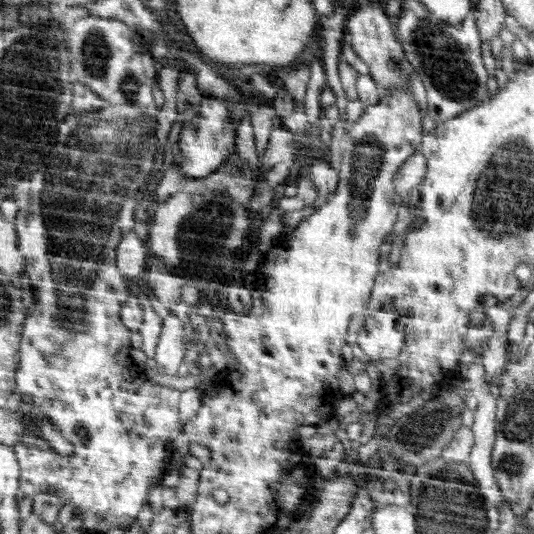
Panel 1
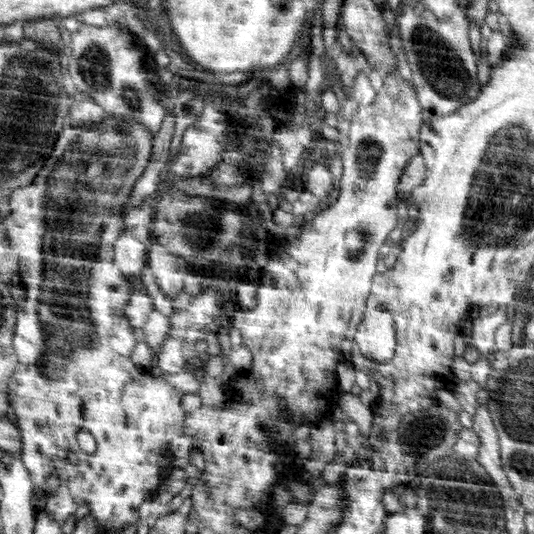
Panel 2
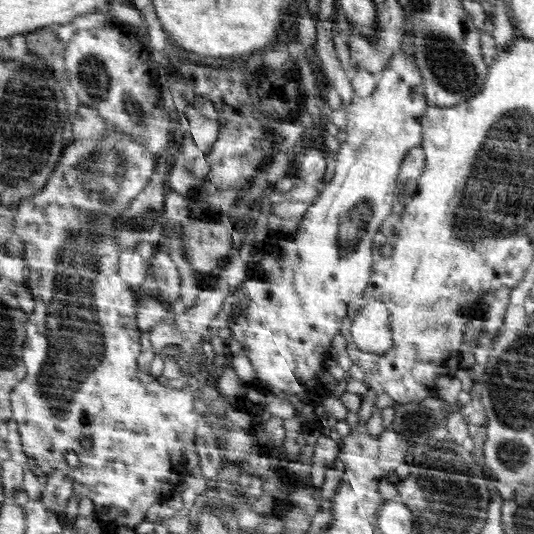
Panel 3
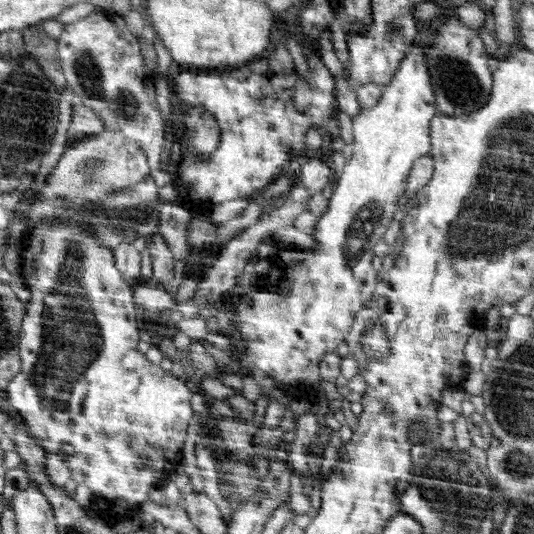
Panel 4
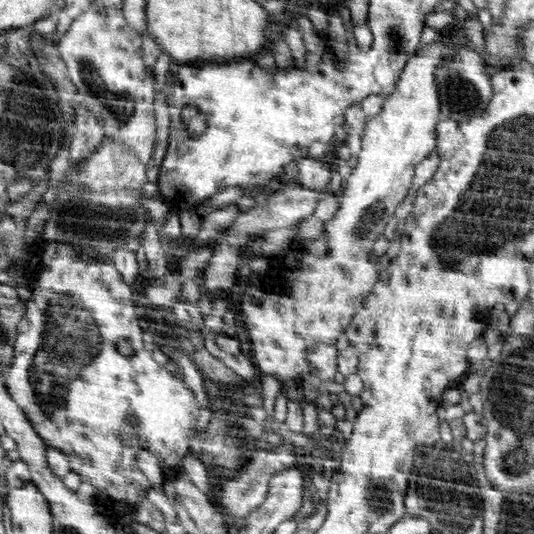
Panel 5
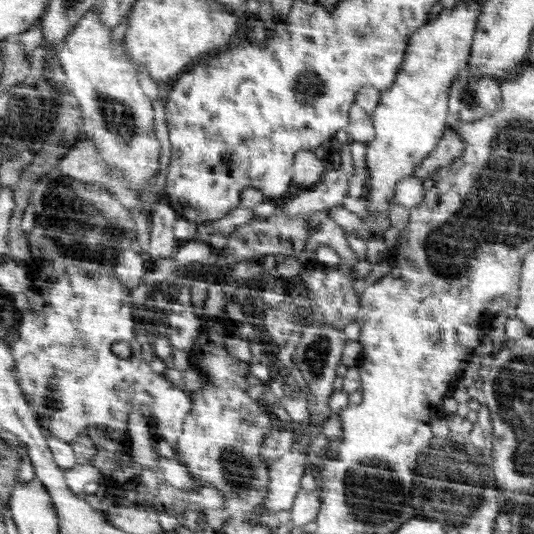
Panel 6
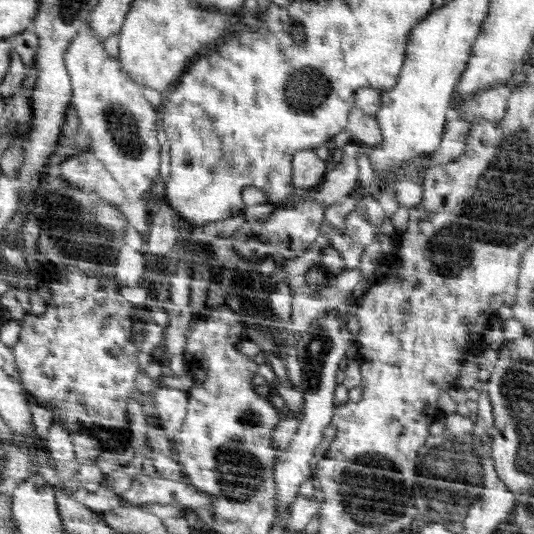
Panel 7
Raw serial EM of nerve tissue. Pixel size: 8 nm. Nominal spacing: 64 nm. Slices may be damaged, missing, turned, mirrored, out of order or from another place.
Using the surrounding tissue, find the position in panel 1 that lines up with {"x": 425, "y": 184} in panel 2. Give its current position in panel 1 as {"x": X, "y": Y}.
{"x": 426, "y": 184}

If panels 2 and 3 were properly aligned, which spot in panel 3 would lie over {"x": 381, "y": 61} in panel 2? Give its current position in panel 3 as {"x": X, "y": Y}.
{"x": 382, "y": 55}

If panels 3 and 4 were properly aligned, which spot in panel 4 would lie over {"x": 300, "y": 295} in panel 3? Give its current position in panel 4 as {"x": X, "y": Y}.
{"x": 304, "y": 305}

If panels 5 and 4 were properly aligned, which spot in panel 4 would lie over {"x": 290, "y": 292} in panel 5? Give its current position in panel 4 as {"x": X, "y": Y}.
{"x": 294, "y": 292}

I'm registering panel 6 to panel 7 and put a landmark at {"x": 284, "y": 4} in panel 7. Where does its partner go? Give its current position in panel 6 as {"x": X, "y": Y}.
{"x": 284, "y": 4}

